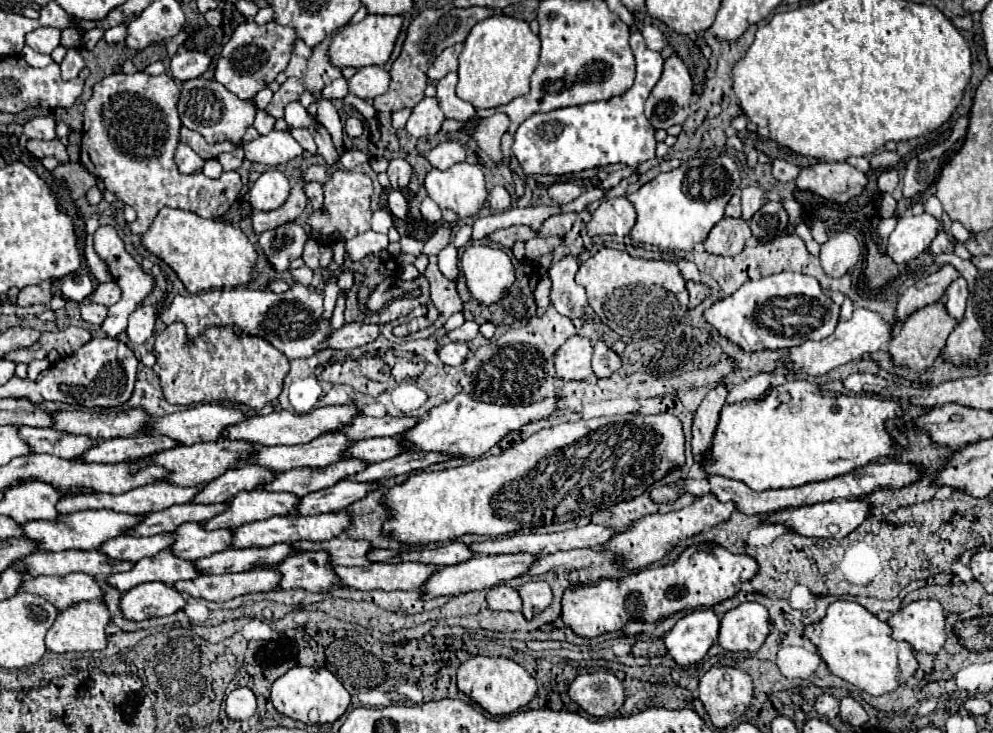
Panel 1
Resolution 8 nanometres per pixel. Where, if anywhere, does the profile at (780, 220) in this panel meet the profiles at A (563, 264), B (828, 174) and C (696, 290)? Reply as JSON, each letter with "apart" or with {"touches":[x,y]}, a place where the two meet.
{"A":"apart","B":"apart","C":"apart"}

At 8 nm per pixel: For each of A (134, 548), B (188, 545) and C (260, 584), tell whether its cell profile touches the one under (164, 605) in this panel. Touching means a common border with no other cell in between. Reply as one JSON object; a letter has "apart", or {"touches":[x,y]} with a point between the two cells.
{"A":"apart","B":"apart","C":{"touches":[179,591]}}

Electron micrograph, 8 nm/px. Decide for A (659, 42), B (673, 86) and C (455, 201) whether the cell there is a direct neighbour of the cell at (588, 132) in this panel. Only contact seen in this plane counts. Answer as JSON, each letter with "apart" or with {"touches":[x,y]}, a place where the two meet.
{"A":{"touches":[645,42]},"B":{"touches":[649,94]},"C":"apart"}

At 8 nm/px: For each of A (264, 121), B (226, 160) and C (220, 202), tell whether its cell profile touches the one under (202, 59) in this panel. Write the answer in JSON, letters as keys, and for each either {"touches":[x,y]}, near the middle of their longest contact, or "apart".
{"A":"apart","B":"apart","C":{"touches":[174,78]}}

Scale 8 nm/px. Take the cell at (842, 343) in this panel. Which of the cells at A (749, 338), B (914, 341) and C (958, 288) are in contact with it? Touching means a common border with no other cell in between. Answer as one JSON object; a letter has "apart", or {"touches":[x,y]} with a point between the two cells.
{"A":{"touches":[815,339]},"B":{"touches":[891,338]},"C":"apart"}

